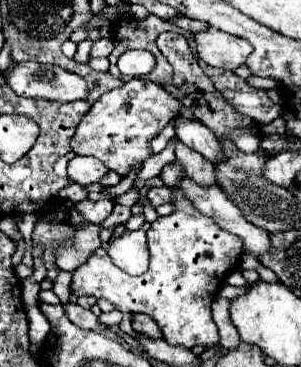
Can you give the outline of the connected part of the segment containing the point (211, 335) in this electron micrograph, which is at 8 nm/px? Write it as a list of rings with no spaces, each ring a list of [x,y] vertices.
[[[181,194],[175,196],[175,212],[165,218],[157,218],[151,224],[151,230],[147,230],[147,248],[149,248],[149,270],[141,276],[129,276],[127,272],[119,270],[105,248],[95,250],[83,266],[73,270],[73,280],[71,280],[71,292],[73,296],[95,296],[95,298],[105,298],[111,304],[115,304],[117,310],[121,312],[143,312],[151,316],[157,326],[161,328],[163,338],[169,344],[175,346],[185,346],[193,348],[197,344],[201,346],[215,346],[219,342],[217,326],[211,318],[211,302],[217,298],[217,292],[221,290],[225,278],[229,272],[239,268],[241,254],[243,254],[243,242],[239,236],[225,232],[219,228],[211,218],[199,214],[195,206]]]

